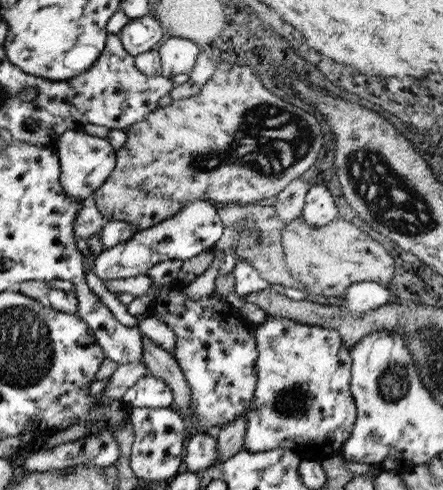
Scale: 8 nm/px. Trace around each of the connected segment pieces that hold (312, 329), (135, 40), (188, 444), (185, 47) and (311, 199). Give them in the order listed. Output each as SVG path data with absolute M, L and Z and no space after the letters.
M265 315L255 327L256 383L253 400L245 414L243 449L265 452L274 448L293 450L301 459L320 462L328 456L340 456L342 444L351 432L356 408L349 393L350 356L338 332L331 327L305 324L287 317Z
M148 13L141 18L129 18L128 23L119 31L118 37L123 50L133 58L155 46L161 40L163 30L165 29L159 21Z
M189 432L182 453L187 471L198 473L214 464L217 457L218 444L215 436Z
M168 37L158 46L161 76L167 79L185 78L194 65L199 46L190 40Z
M315 184L304 196L304 205L300 214L305 224L320 227L335 218L335 202L325 186Z

